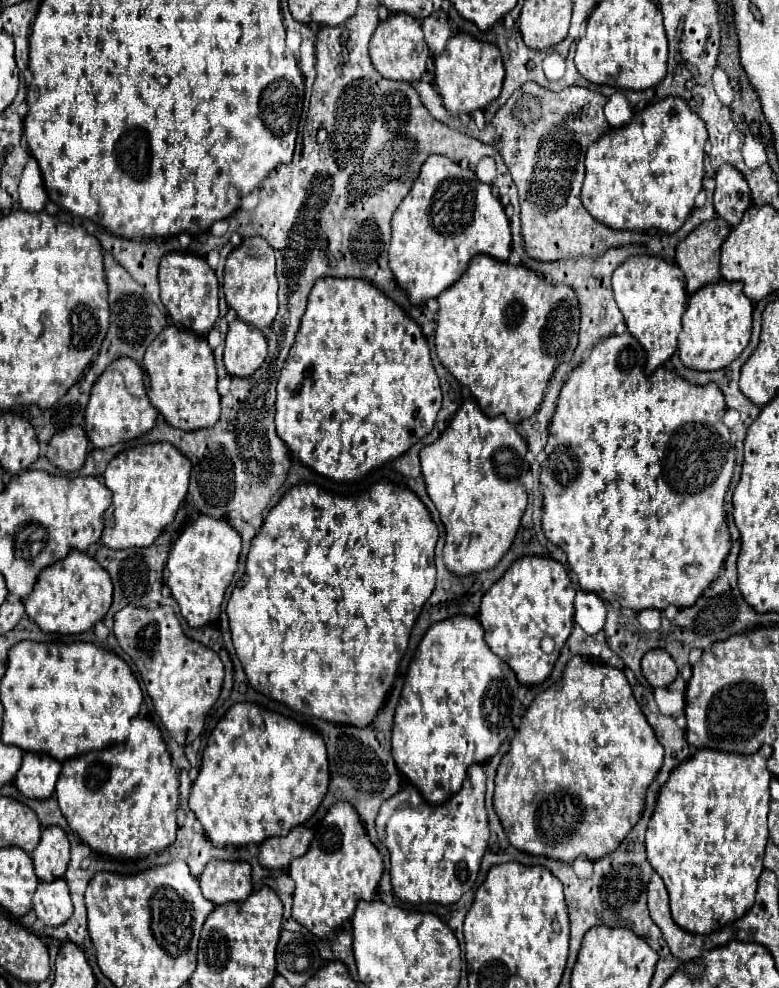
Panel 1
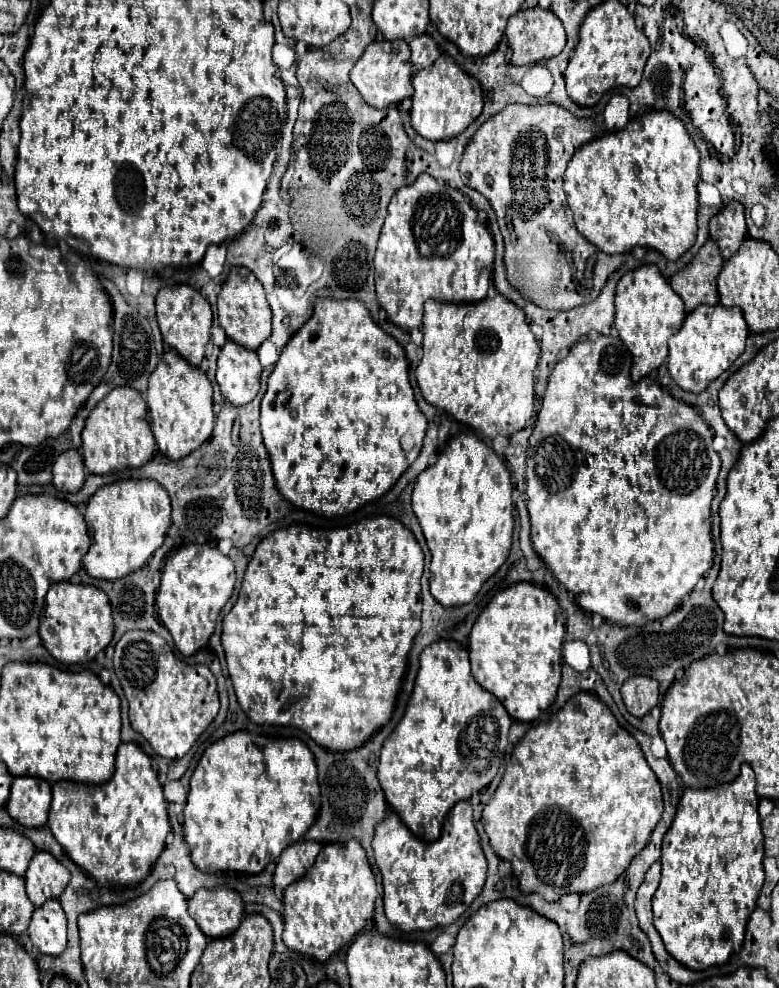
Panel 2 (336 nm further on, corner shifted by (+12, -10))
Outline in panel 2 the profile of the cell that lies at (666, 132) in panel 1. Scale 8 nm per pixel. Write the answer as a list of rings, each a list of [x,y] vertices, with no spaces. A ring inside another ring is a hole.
[[[653,109],[631,119],[621,131],[585,143],[571,157],[563,175],[563,189],[579,233],[607,255],[625,253],[633,247],[659,251],[665,259],[677,261],[697,235],[697,183],[699,151],[685,125],[669,111]]]

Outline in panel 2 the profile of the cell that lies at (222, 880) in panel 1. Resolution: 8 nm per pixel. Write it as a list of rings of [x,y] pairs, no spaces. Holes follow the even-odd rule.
[[[217,887],[215,891],[197,891],[187,901],[187,905],[189,905],[189,915],[197,921],[199,929],[207,937],[213,937],[213,939],[231,935],[239,927],[239,923],[243,921],[243,901],[241,901],[239,893],[229,887]]]

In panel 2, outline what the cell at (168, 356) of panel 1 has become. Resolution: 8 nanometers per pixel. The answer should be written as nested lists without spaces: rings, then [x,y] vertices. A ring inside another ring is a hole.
[[[169,349],[161,357],[157,371],[151,373],[149,389],[145,393],[147,421],[151,425],[157,449],[169,459],[183,459],[205,443],[215,427],[213,385],[203,371],[191,367],[177,351]]]

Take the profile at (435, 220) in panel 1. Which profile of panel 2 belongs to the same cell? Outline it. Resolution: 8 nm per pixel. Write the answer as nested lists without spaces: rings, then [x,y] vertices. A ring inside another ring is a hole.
[[[419,175],[419,181],[401,187],[385,217],[381,237],[375,253],[375,287],[377,301],[387,311],[387,317],[401,329],[417,329],[423,319],[423,305],[427,299],[445,303],[475,303],[487,297],[495,261],[495,243],[489,229],[479,223],[477,211],[469,205],[463,193],[439,183],[431,175]]]

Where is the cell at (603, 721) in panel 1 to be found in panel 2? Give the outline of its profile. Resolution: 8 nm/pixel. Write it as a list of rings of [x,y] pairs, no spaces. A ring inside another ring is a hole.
[[[581,691],[579,695],[573,695],[565,707],[547,723],[539,723],[533,725],[525,737],[517,743],[513,755],[511,755],[511,765],[507,765],[503,779],[493,795],[493,799],[487,803],[487,807],[483,809],[483,827],[485,833],[489,835],[491,847],[493,851],[499,855],[499,859],[505,859],[511,863],[513,875],[519,879],[519,889],[523,895],[529,893],[537,893],[541,895],[545,901],[559,901],[563,895],[569,893],[591,893],[603,885],[609,885],[613,881],[619,879],[619,875],[625,873],[625,869],[629,867],[629,863],[639,855],[639,851],[643,851],[647,847],[647,843],[651,841],[651,833],[655,829],[655,825],[659,823],[663,813],[663,799],[661,799],[661,787],[659,781],[655,779],[655,773],[651,771],[651,767],[647,767],[647,761],[643,757],[643,751],[639,751],[639,743],[635,741],[633,735],[629,735],[623,727],[619,727],[619,723],[615,721],[613,713],[609,711],[607,705],[603,705],[603,701],[587,691]]]

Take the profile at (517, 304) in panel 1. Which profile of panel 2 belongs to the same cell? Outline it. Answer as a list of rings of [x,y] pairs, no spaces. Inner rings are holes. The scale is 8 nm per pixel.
[[[493,295],[493,297],[487,297],[479,303],[441,303],[441,301],[427,301],[425,303],[425,315],[423,315],[423,357],[419,361],[419,367],[415,371],[415,377],[417,377],[417,383],[419,383],[419,389],[425,397],[425,401],[433,407],[439,407],[443,411],[447,411],[449,415],[453,415],[459,423],[465,423],[469,425],[473,431],[477,431],[479,435],[487,437],[487,439],[495,439],[497,435],[501,437],[511,437],[513,433],[521,431],[529,417],[533,415],[533,409],[535,409],[535,391],[533,391],[533,379],[535,379],[535,367],[537,367],[537,361],[539,361],[539,345],[535,341],[535,335],[531,333],[529,329],[529,323],[523,315],[523,311],[519,307],[515,307],[511,301],[507,301],[503,295]]]

